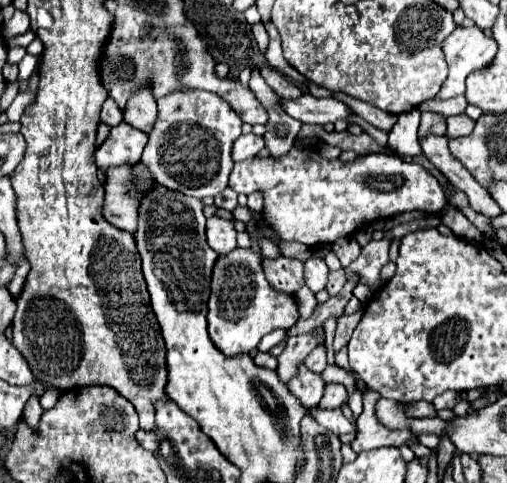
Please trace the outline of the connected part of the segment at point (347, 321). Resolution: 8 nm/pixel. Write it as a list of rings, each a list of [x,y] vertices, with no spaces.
[[[361,305],[361,309],[359,309],[357,313],[353,313],[353,315],[343,315],[343,317],[337,321],[337,333],[335,333],[335,341],[333,341],[333,351],[335,351],[335,353],[339,353],[339,351],[349,343],[353,329],[357,327],[357,323],[359,323],[361,317],[363,317],[363,309],[365,309],[365,305]]]

